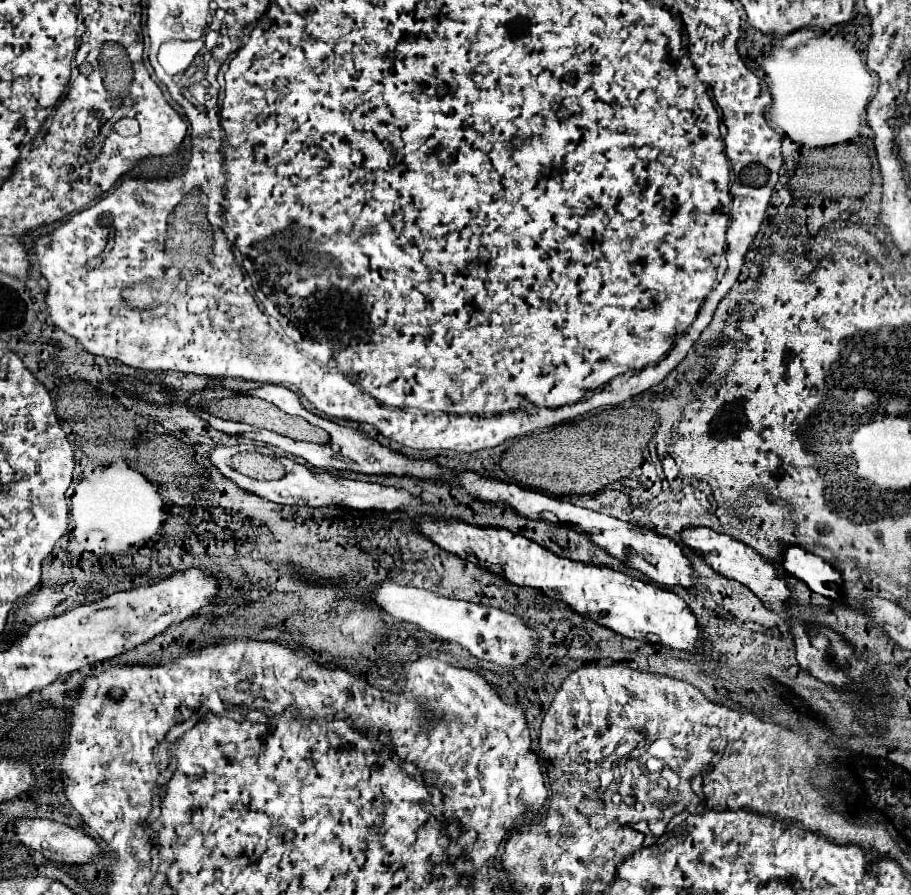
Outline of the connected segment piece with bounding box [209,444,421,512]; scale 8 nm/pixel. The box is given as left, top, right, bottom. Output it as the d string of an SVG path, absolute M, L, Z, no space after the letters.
M241 444L241 446L217 446L209 452L209 460L213 462L213 466L219 468L219 472L231 480L235 486L239 486L241 490L249 492L249 494L255 494L263 500L271 500L271 502L277 502L277 504L287 504L287 506L313 506L313 508L319 508L319 506L349 506L353 510L361 510L361 512L369 512L369 510L385 510L385 512L391 512L391 510L401 510L405 506L419 506L421 500L419 498L413 498L409 492L401 490L401 488L393 488L393 486L381 486L381 484L371 484L371 482L357 482L357 480L349 480L349 478L341 478L341 476L333 476L329 472L313 472L303 466L303 464L297 464L295 460L291 458L277 458L283 468L285 468L285 476L279 478L279 480L255 480L255 478L249 478L237 470L231 468L229 460L239 454L239 452L263 452L263 454L269 454L275 458L273 450L271 448L259 448L259 446L251 446L251 444Z

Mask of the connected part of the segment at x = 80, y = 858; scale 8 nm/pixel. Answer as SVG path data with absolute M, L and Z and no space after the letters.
M17 820L15 822L15 834L19 836L19 840L27 846L27 848L33 848L37 852L41 852L47 860L51 862L59 862L59 864L77 864L77 866L83 866L83 864L89 864L93 858L101 858L101 848L99 844L87 836L83 830L77 830L77 828L71 828L67 824L59 824L59 822L53 822L53 820Z

